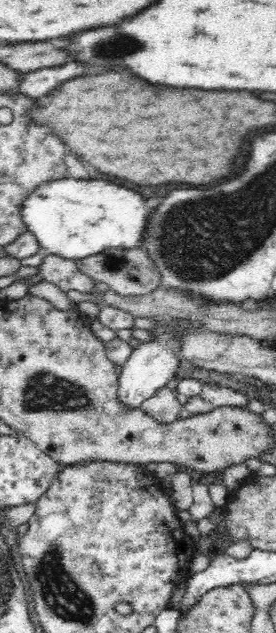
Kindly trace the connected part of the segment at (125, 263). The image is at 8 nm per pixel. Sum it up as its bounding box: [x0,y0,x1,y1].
[73,246,158,295]

